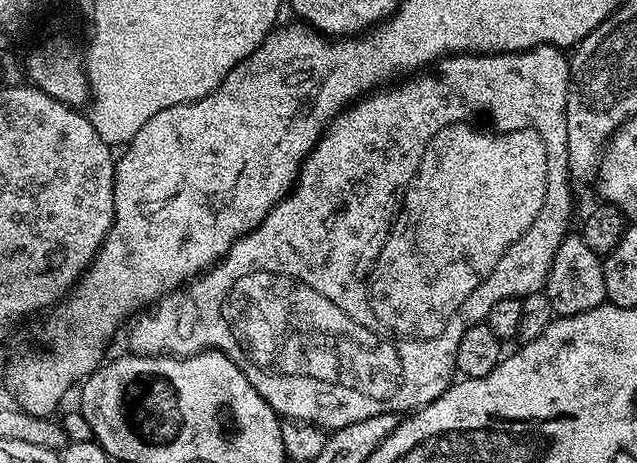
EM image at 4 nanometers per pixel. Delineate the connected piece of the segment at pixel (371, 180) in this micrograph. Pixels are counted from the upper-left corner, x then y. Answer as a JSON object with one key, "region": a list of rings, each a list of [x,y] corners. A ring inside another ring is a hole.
{"region":[[[535,46],[532,50],[518,50],[515,54],[459,54],[449,55],[438,63],[437,78],[425,78],[419,84],[407,84],[405,86],[383,88],[368,96],[356,101],[348,107],[334,121],[333,125],[321,135],[317,141],[317,147],[311,151],[305,163],[301,165],[301,172],[297,176],[296,183],[289,195],[281,202],[276,202],[271,208],[271,212],[261,221],[255,230],[250,234],[244,234],[219,262],[213,263],[207,273],[200,280],[186,285],[184,288],[172,291],[168,296],[156,303],[148,312],[132,319],[129,330],[128,349],[135,354],[172,354],[174,356],[184,356],[187,354],[197,354],[200,350],[221,350],[237,367],[247,376],[251,388],[271,404],[271,408],[282,419],[296,420],[301,424],[316,426],[325,432],[332,432],[343,428],[347,424],[355,424],[367,420],[371,416],[380,414],[400,415],[401,410],[404,412],[416,412],[422,406],[431,404],[439,395],[449,386],[453,385],[455,375],[457,374],[457,349],[459,340],[463,340],[463,332],[467,328],[484,323],[485,314],[491,312],[491,308],[498,300],[504,298],[524,298],[527,294],[536,294],[542,289],[549,275],[551,264],[555,260],[555,252],[559,252],[559,244],[563,244],[565,235],[570,233],[569,226],[569,209],[573,206],[573,198],[569,195],[569,186],[571,179],[568,168],[568,140],[567,140],[567,104],[569,103],[569,64],[570,59],[567,57],[564,49],[556,46]],[[457,122],[461,128],[467,128],[473,132],[473,122],[483,124],[487,130],[487,136],[491,138],[503,138],[505,128],[539,128],[541,134],[545,136],[549,144],[549,194],[547,194],[547,204],[541,208],[537,216],[537,224],[531,228],[531,232],[507,254],[507,258],[501,262],[493,278],[481,286],[469,300],[463,304],[463,308],[457,312],[457,316],[451,320],[449,328],[445,334],[409,334],[409,332],[399,332],[397,330],[397,300],[399,300],[399,316],[409,316],[409,298],[417,296],[415,306],[425,306],[425,302],[419,302],[425,294],[439,294],[441,290],[437,288],[443,274],[445,260],[435,260],[437,250],[433,250],[433,238],[421,238],[421,242],[415,240],[415,244],[421,244],[421,262],[419,262],[419,252],[411,252],[411,236],[407,238],[407,262],[401,262],[403,258],[397,256],[397,252],[403,252],[403,248],[397,250],[397,246],[403,246],[403,236],[399,236],[397,244],[397,186],[407,178],[409,172],[415,172],[418,167],[418,159],[421,159],[422,146],[429,134],[445,124]],[[407,270],[405,276],[409,280],[401,280],[403,272]],[[220,298],[225,298],[225,306],[220,302]]]}

